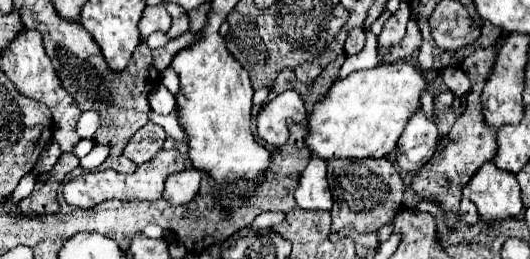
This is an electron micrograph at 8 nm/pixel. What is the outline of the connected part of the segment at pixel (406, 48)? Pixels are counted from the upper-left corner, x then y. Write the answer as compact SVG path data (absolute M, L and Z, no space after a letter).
M409 19L407 23L407 35L405 39L399 43L399 47L391 47L385 61L391 63L391 61L397 61L397 59L405 59L409 57L413 51L417 51L421 47L421 31L417 27L417 19Z

